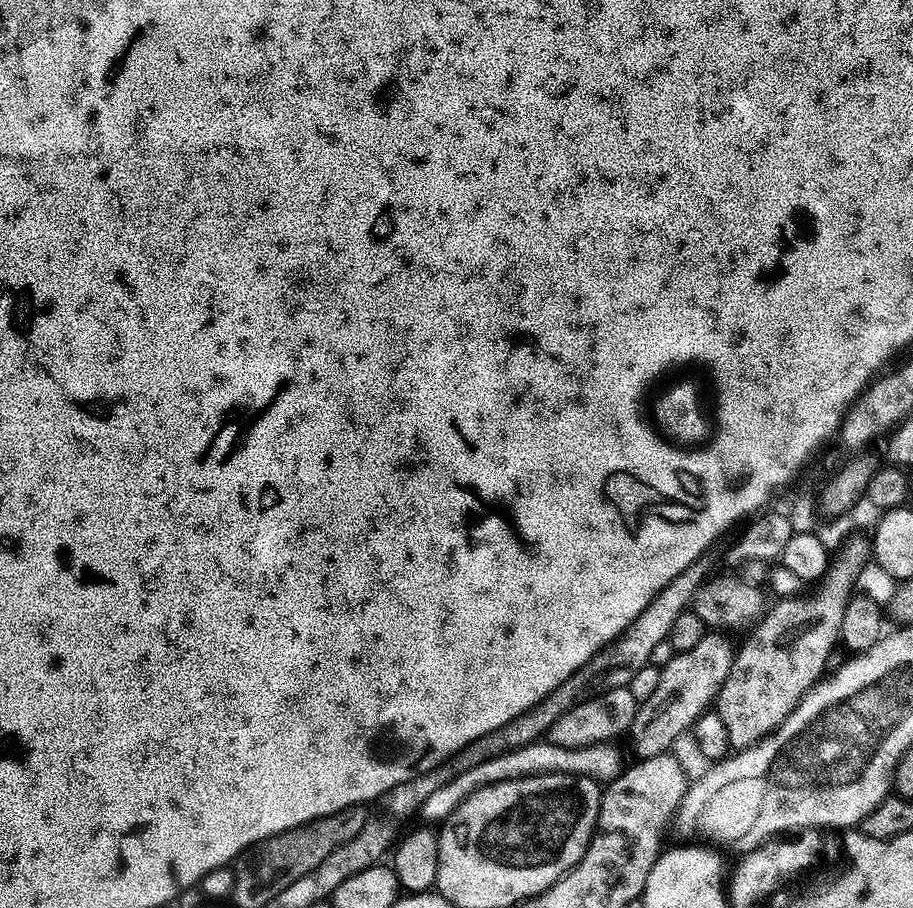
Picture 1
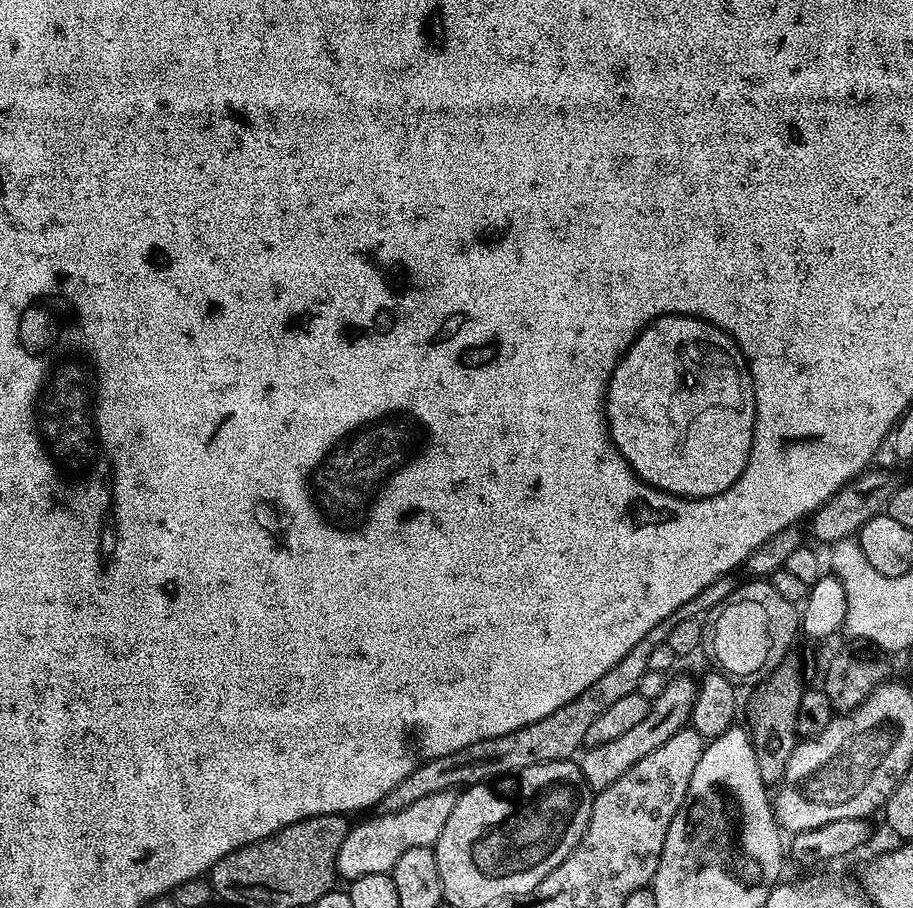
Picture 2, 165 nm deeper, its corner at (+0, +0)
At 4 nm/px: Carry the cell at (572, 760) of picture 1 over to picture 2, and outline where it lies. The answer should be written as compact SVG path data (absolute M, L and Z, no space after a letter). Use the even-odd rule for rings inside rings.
M449 790L438 794L429 794L418 802L406 806L406 810L380 812L373 820L353 823L342 842L342 849L336 859L337 873L347 881L354 881L366 874L389 873L410 849L432 848L442 834L450 814L454 814L457 793Z

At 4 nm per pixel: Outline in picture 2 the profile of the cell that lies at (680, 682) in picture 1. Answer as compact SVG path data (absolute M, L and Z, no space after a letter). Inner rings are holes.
M684 676L678 677L677 680L669 679L666 690L662 690L662 694L658 694L658 698L651 701L650 711L646 718L642 718L642 722L638 722L638 726L634 726L627 734L622 734L622 738L614 738L602 746L588 748L579 757L578 763L589 786L593 790L599 790L610 786L610 782L618 782L618 778L622 778L626 770L642 762L646 754L658 750L662 742L670 742L670 738L674 738L674 734L678 734L678 730L685 728L691 721L697 693L698 684L695 679L687 680Z

